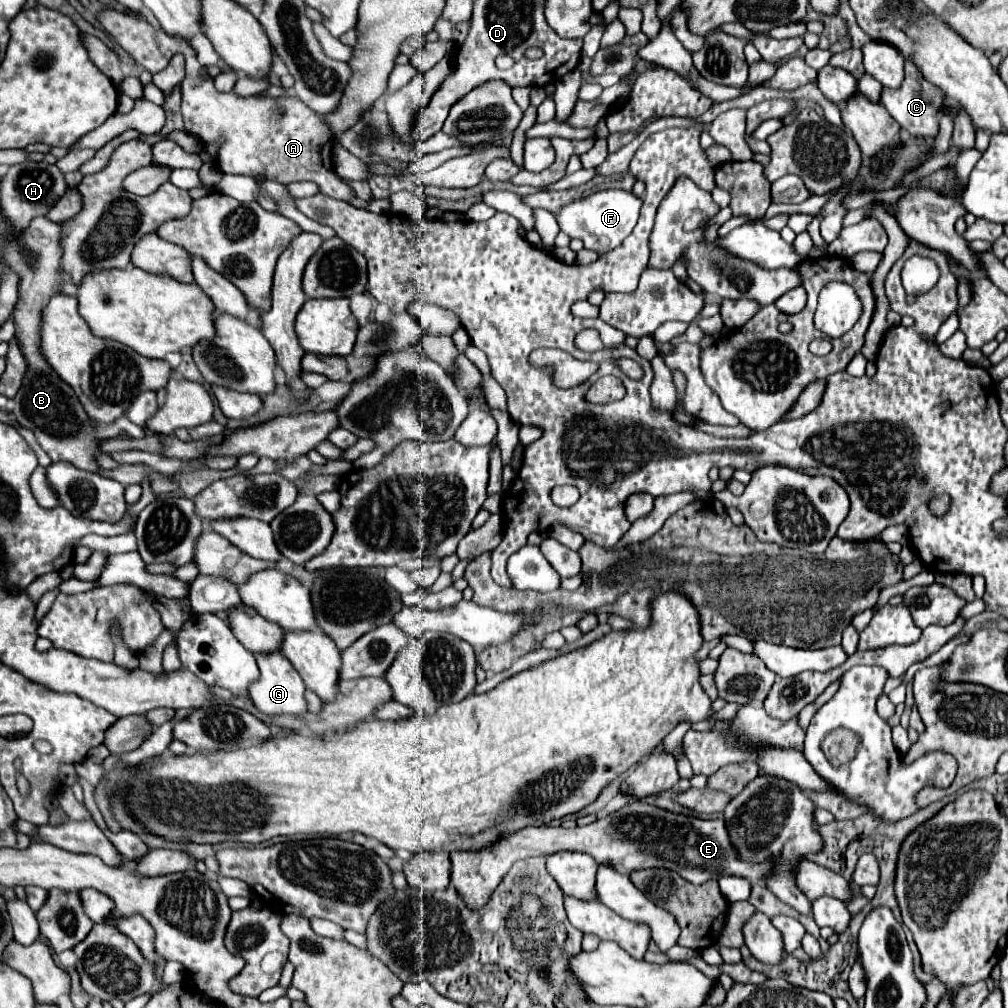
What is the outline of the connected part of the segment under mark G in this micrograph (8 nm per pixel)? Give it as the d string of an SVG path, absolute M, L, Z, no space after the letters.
M279 652L279 654L255 654L257 666L261 670L259 680L249 688L249 698L253 700L255 710L259 710L265 716L303 716L307 714L307 700L305 700L305 684L301 682L301 676L297 670L293 670L293 664Z

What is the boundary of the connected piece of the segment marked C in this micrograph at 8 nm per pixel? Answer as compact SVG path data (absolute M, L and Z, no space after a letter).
M911 58L905 60L905 80L901 88L897 90L885 88L881 96L881 104L901 124L903 130L907 130L913 138L929 138L929 140L939 136L939 112L943 102L945 102L945 92L939 86L933 86L929 80L925 80L921 76L921 70Z

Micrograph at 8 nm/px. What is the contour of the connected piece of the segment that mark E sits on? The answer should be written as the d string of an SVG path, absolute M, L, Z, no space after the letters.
M633 802L587 826L577 826L577 828L563 828L563 826L531 828L529 826L505 838L505 842L497 842L493 850L481 850L477 854L453 852L451 884L455 886L465 906L471 912L477 912L483 906L487 906L491 894L499 886L501 878L509 872L513 862L529 856L551 856L565 850L591 854L597 860L597 864L609 862L621 874L631 874L633 870L641 870L641 868L665 866L669 870L677 870L685 880L693 884L703 884L709 878L717 880L721 874L735 874L735 876L749 878L751 882L759 882L769 872L769 864L741 862L737 854L733 854L721 818L699 820L691 816L671 814L667 810L649 804Z

